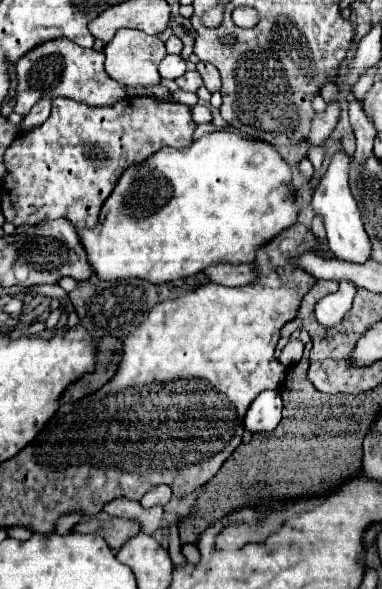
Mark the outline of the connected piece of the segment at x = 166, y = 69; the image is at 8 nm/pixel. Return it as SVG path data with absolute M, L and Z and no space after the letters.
M166 55L158 67L162 79L178 79L186 73L186 61L180 55Z

